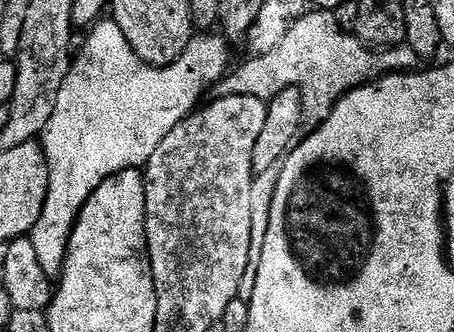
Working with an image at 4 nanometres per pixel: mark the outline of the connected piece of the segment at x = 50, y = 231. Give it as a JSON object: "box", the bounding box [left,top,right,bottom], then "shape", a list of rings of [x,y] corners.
{"box":[28,18,232,277],"shape":[[[113,18],[99,19],[89,28],[87,35],[90,36],[87,37],[82,52],[73,56],[70,71],[56,97],[52,117],[40,135],[40,146],[48,165],[48,193],[44,209],[28,238],[32,249],[36,249],[36,257],[44,273],[51,277],[61,276],[62,269],[66,266],[74,222],[78,220],[79,213],[92,197],[92,193],[121,171],[145,168],[164,137],[168,137],[168,133],[172,133],[172,129],[180,126],[189,115],[195,114],[196,108],[203,102],[201,99],[204,99],[204,93],[225,78],[232,67],[230,51],[226,48],[227,40],[218,33],[195,34],[186,47],[186,52],[170,67],[152,67],[142,62],[132,45],[128,45],[120,25],[116,25]]]}

